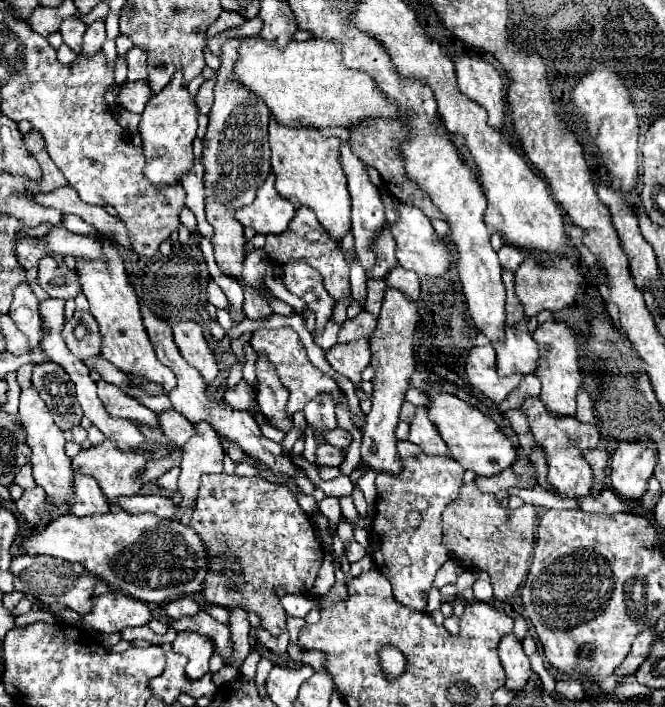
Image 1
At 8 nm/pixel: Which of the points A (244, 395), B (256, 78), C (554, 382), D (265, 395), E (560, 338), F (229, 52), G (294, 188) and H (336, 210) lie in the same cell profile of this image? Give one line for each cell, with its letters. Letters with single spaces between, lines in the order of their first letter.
A
B
C E
D
F
G H

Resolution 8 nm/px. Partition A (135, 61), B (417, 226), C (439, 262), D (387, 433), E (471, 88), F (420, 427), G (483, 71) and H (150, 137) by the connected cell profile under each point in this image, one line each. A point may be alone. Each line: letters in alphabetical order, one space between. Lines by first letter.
A
B C
D
E G
F
H

